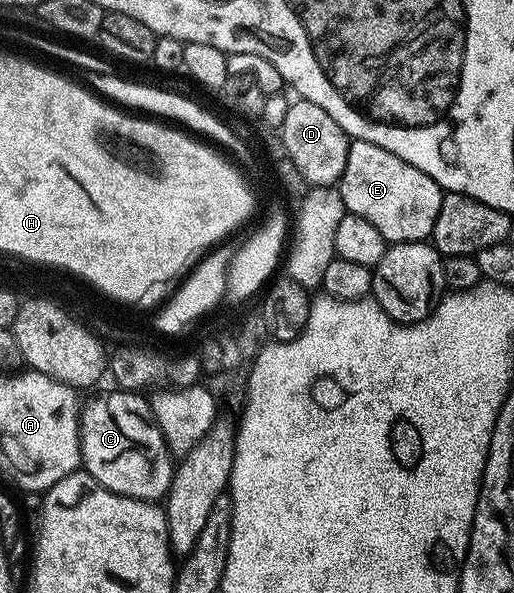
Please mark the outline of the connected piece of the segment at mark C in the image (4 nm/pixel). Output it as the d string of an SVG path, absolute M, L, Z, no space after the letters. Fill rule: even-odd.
M116 392L117 394L113 394L110 396L106 402L95 402L90 408L84 411L83 414L83 431L81 438L81 456L83 459L83 470L84 473L90 474L97 483L99 483L103 489L110 490L111 492L115 492L119 496L127 496L128 498L134 498L135 500L139 500L140 502L150 502L152 504L157 504L162 501L168 495L169 490L173 487L173 476L175 473L175 458L173 462L173 458L169 453L171 453L171 447L168 442L165 440L164 434L161 433L161 428L157 424L157 419L153 416L153 407L151 405L150 399L142 396L137 392Z

